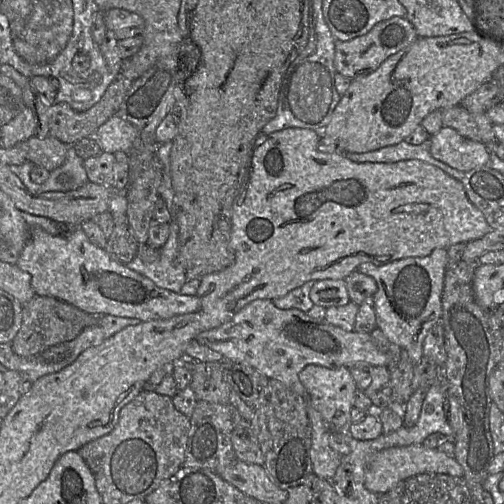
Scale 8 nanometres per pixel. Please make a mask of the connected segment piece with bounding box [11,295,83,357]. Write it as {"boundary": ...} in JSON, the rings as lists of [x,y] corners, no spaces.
{"boundary":[[[36,295],[22,305],[22,324],[11,342],[16,355],[36,356],[49,347],[72,341],[83,331],[79,325],[58,317],[56,301]]]}

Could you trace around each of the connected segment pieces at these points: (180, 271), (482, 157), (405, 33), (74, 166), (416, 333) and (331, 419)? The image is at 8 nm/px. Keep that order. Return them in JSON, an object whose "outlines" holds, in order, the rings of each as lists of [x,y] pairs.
{"outlines":[[[[171,221],[169,225],[169,237],[160,249],[160,257],[157,261],[146,263],[135,257],[126,266],[152,280],[158,287],[180,293],[181,288],[187,282],[186,270],[178,263],[178,224]]],[[[443,126],[429,139],[430,153],[435,159],[465,173],[484,166],[490,159],[484,143],[465,138],[451,127]]],[[[392,17],[376,23],[369,32],[348,41],[336,40],[334,66],[338,73],[354,79],[376,70],[389,56],[406,48],[418,38],[412,23],[404,17]]],[[[72,145],[67,147],[64,163],[52,170],[49,178],[41,184],[31,180],[30,172],[34,164],[26,160],[21,165],[11,165],[10,170],[15,174],[25,187],[33,195],[45,192],[68,192],[75,190],[89,182],[84,160],[79,157]]],[[[435,248],[425,257],[408,257],[380,266],[366,262],[357,268],[377,283],[377,291],[373,295],[377,328],[390,342],[406,350],[414,365],[418,365],[423,357],[427,333],[441,320],[446,269],[447,250],[444,248]]],[[[309,364],[299,373],[299,380],[307,392],[308,402],[321,414],[324,422],[336,429],[347,429],[351,424],[351,410],[358,390],[349,368],[329,369]]]]}

